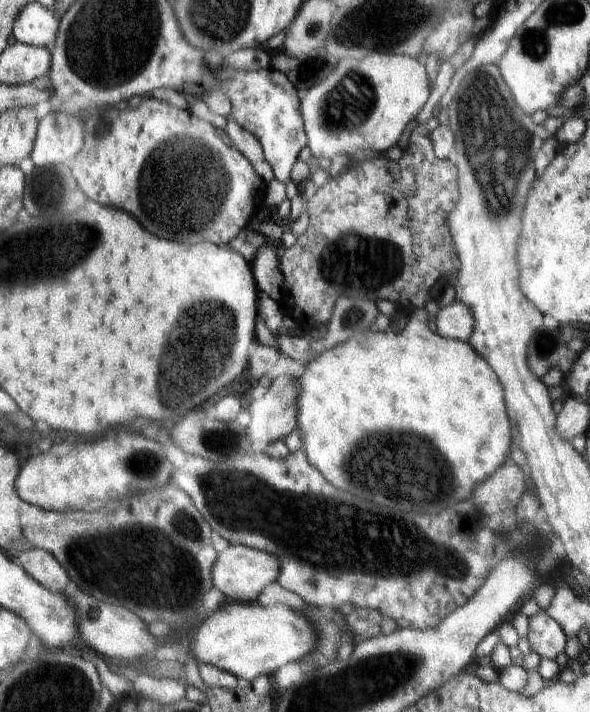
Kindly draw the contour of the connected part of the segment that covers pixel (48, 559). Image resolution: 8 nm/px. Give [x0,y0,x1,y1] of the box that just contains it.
[14,549,70,594]

